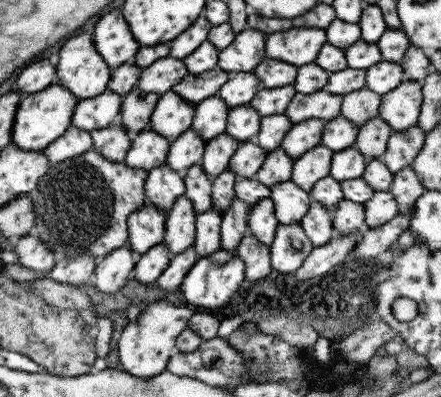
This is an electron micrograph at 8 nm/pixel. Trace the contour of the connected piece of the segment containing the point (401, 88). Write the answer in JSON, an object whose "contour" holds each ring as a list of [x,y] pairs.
{"contour":[[[403,80],[380,97],[378,116],[392,131],[403,131],[416,125],[422,103],[421,83]]]}

